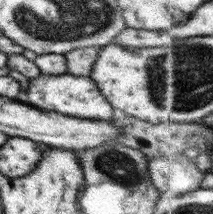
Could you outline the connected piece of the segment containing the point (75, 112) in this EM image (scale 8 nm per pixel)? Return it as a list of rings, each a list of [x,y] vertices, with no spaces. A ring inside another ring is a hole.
[[[69,73],[62,75],[40,74],[36,79],[30,80],[25,102],[32,107],[44,111],[58,112],[73,118],[113,121],[113,106],[102,96],[102,92],[98,90],[96,82],[86,76],[77,76]]]

